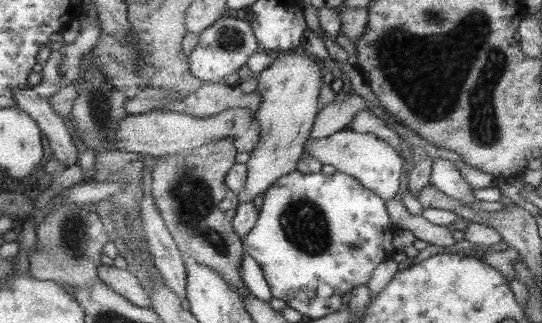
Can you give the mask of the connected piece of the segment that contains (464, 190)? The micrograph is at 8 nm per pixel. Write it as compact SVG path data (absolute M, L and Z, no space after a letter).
M435 158L431 163L430 181L435 189L438 189L449 199L457 201L464 207L471 208L475 203L473 198L473 188L469 186L467 180L459 174L459 169L451 161L444 158Z

